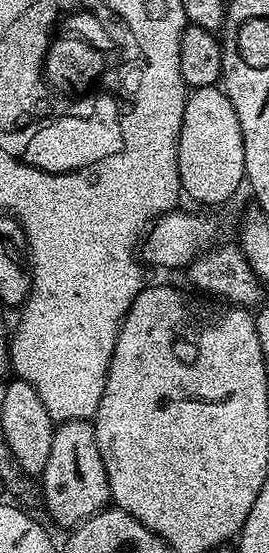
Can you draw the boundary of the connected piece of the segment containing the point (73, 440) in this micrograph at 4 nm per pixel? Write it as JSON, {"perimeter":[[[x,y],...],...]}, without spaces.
{"perimeter":[[[72,419],[54,430],[51,453],[39,476],[39,487],[45,490],[45,505],[50,517],[64,529],[78,527],[110,506],[107,469],[103,465],[95,429],[90,420]]]}

